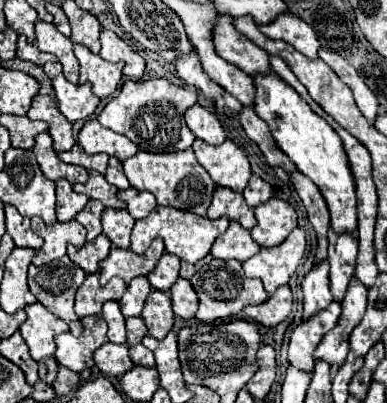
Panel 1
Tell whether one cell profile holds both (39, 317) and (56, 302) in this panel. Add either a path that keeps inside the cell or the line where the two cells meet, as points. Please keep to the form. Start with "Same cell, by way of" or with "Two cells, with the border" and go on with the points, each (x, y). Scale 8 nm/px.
Two cells, with the border (36, 301), (47, 307), (48, 311), (63, 319), (68, 324), (69, 331)

